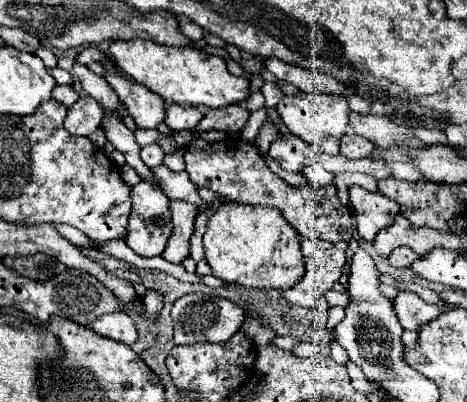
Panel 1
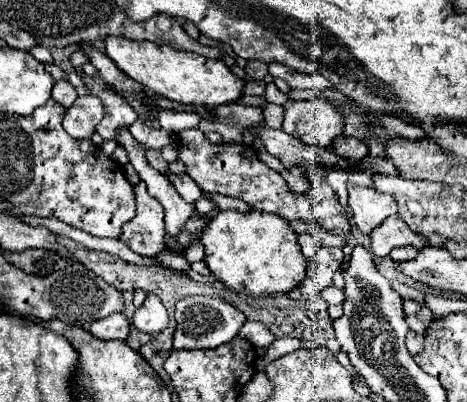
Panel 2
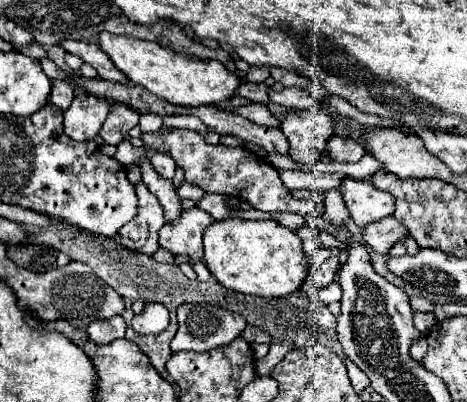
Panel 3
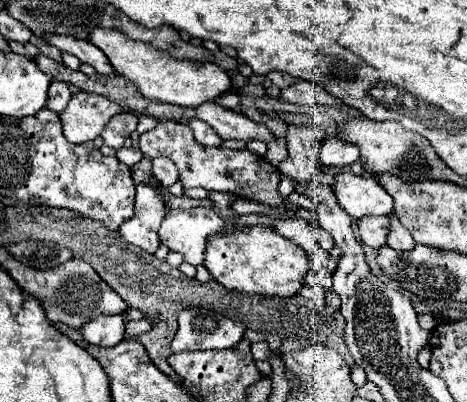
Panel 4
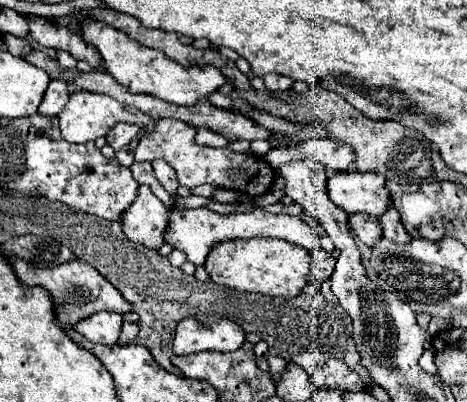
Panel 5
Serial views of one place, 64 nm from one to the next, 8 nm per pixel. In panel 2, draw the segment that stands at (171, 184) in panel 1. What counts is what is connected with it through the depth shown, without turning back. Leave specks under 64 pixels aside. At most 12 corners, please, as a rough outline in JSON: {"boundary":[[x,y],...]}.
{"boundary":[[174,174],[168,180],[174,184],[178,194],[188,202],[196,202],[202,190],[192,180],[182,178],[176,182]]}

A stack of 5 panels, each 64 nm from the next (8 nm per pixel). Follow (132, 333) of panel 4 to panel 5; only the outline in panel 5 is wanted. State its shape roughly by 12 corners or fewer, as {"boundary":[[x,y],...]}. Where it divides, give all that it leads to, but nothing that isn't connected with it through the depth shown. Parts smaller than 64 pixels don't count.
{"boundary":[[124,322],[118,344],[130,344],[138,334],[138,324]]}

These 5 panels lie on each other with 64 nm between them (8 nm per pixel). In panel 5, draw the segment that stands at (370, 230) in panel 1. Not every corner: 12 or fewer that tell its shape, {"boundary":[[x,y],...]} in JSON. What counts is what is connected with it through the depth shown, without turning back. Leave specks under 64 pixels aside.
{"boundary":[[334,172],[328,196],[348,214],[380,216],[386,176]]}

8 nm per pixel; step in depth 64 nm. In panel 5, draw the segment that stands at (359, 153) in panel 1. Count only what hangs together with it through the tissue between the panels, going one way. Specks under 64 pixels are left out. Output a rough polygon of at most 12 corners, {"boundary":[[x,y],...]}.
{"boundary":[[328,138],[272,148],[264,162],[278,168],[312,158],[344,172],[354,162],[346,144]]}

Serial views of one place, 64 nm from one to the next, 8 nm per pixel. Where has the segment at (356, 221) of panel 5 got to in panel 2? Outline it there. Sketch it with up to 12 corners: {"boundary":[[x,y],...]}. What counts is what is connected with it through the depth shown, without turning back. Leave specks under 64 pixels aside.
{"boundary":[[402,218],[372,230],[372,252],[382,258],[396,246],[426,246]]}

